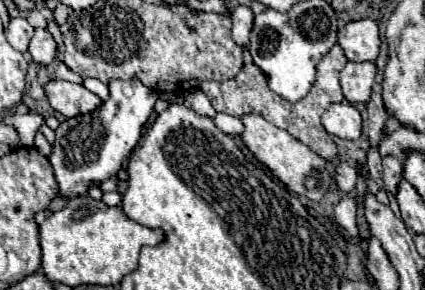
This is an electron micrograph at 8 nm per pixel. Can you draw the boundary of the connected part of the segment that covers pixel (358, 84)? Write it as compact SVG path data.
M346 63L340 73L342 93L348 103L368 103L376 77L374 63Z

